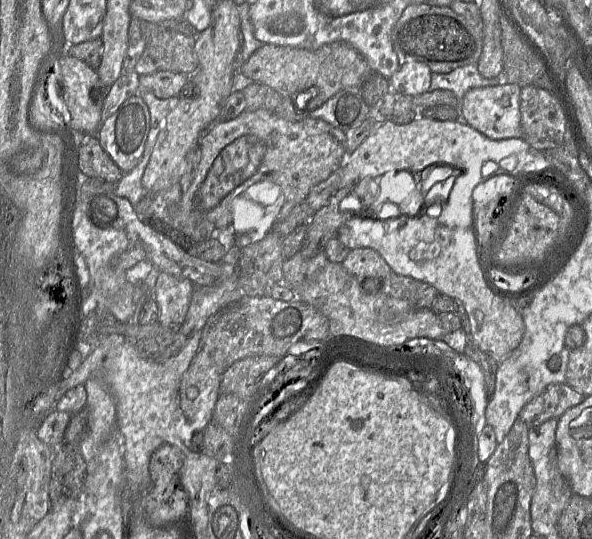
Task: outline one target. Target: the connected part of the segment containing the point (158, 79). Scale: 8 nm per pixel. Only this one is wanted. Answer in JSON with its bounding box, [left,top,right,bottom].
[138,70,189,98]

